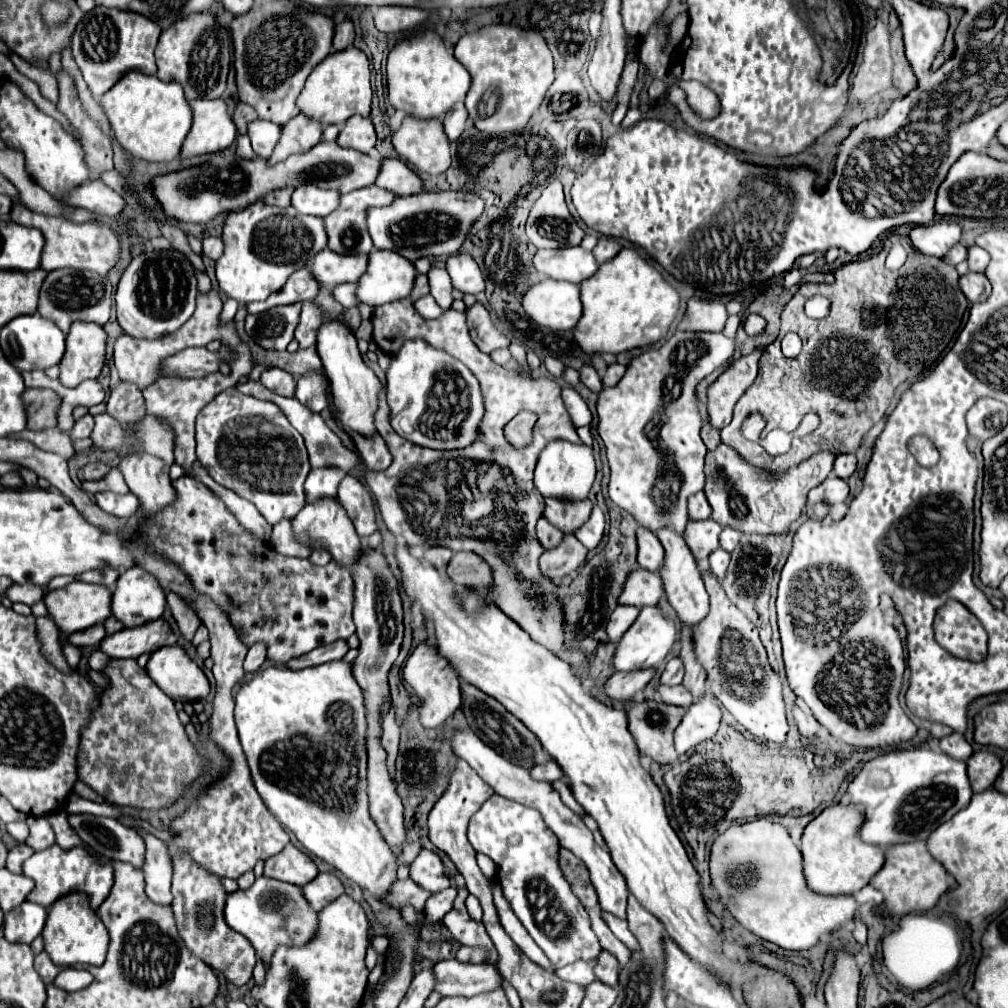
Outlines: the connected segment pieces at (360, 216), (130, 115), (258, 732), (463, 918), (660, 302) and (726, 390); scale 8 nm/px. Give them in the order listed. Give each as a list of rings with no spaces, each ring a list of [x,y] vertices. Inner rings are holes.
[[[370,185],[370,187],[358,189],[358,191],[343,194],[338,207],[324,219],[326,231],[328,231],[328,247],[342,255],[370,253],[372,241],[370,241],[370,235],[366,233],[366,209],[386,207],[394,201],[396,201],[396,195],[378,185]]]
[[[138,71],[126,73],[110,91],[102,95],[100,105],[110,121],[116,141],[132,157],[144,161],[164,163],[178,157],[192,127],[192,109],[184,97],[182,85],[176,81],[164,83],[154,75],[144,75]]]
[[[332,661],[302,671],[292,671],[288,667],[260,669],[252,681],[238,691],[234,719],[252,773],[252,783],[270,813],[290,829],[312,855],[328,861],[362,889],[380,897],[386,905],[386,893],[390,893],[390,885],[396,881],[398,865],[396,853],[386,845],[368,811],[366,709],[362,689],[352,675],[352,663]]]
[[[460,889],[456,895],[456,901],[450,909],[450,913],[446,913],[446,917],[442,919],[442,923],[448,927],[448,931],[452,933],[454,939],[458,939],[464,945],[478,945],[478,947],[486,947],[488,949],[488,959],[490,963],[498,961],[498,953],[484,929],[482,923],[476,923],[470,919],[466,907],[464,907],[464,899],[468,897],[466,889]]]
[[[622,249],[614,259],[602,263],[594,277],[580,283],[582,297],[582,317],[578,327],[572,329],[576,343],[588,355],[592,353],[622,353],[634,347],[644,347],[644,329],[656,325],[668,329],[674,321],[680,297],[674,287],[670,287],[662,275],[648,265],[634,249]]]
[[[766,347],[754,349],[750,355],[732,361],[730,367],[708,387],[708,417],[712,427],[722,429],[732,421],[732,409],[756,379],[758,359],[764,351]]]

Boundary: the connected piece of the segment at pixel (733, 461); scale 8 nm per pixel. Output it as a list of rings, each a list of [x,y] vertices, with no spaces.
[[[718,445],[706,457],[706,499],[712,505],[712,519],[722,527],[732,527],[742,533],[760,533],[760,535],[786,535],[790,525],[800,517],[806,507],[808,491],[820,485],[832,471],[834,455],[822,451],[802,465],[790,469],[782,477],[768,477],[760,469],[746,465],[740,455],[728,447]]]

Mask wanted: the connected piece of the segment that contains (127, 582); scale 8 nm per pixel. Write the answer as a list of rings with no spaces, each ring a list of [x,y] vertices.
[[[132,567],[124,573],[120,573],[116,591],[112,593],[112,615],[120,623],[124,623],[124,627],[138,627],[148,621],[160,619],[164,613],[164,607],[166,607],[166,595],[154,575],[150,575],[142,567]]]

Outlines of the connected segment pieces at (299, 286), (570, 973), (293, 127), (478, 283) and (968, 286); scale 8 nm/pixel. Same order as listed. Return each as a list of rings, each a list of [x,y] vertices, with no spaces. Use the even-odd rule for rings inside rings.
[[[300,269],[294,275],[290,275],[290,279],[286,281],[286,285],[278,291],[272,293],[266,301],[254,301],[248,305],[248,313],[262,313],[268,311],[276,305],[292,305],[292,303],[304,303],[304,301],[312,301],[320,291],[320,285],[314,281],[314,277],[310,277],[310,269]]]
[[[576,961],[568,967],[562,967],[556,971],[556,975],[564,981],[570,981],[570,983],[578,983],[578,985],[590,985],[596,977],[594,977],[594,971],[592,967],[596,965],[596,961]]]
[[[302,113],[298,117],[294,117],[290,123],[286,123],[282,127],[282,135],[278,145],[274,147],[272,157],[268,159],[270,165],[284,161],[290,155],[296,153],[306,153],[308,149],[312,149],[318,141],[322,141],[322,125],[318,125],[316,121],[304,117]]]
[[[456,253],[456,255],[448,257],[446,269],[450,273],[452,285],[458,291],[472,293],[472,295],[484,291],[484,277],[482,277],[482,271],[480,271],[480,267],[472,255]]]
[[[966,273],[960,277],[960,289],[968,301],[978,303],[990,295],[990,281],[982,273]]]

